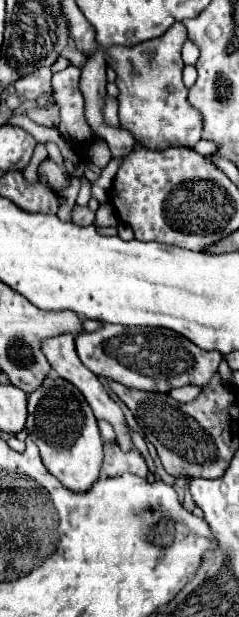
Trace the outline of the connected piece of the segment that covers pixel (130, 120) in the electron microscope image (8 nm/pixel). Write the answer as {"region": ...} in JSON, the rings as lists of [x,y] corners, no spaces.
{"region":[[[173,24],[159,40],[147,40],[137,46],[111,46],[107,50],[107,62],[117,72],[119,88],[119,120],[127,128],[139,146],[151,150],[195,146],[201,140],[201,116],[187,102],[187,88],[181,80],[183,60],[181,46],[187,40],[183,24]]]}

